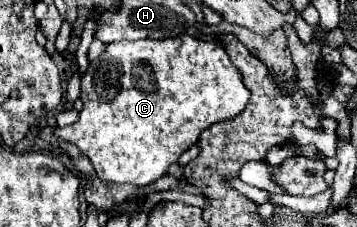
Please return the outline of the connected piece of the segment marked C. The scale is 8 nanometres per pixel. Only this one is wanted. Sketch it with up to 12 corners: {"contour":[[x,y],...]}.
{"contour":[[219,41],[107,45],[55,135],[149,185],[239,115]]}

